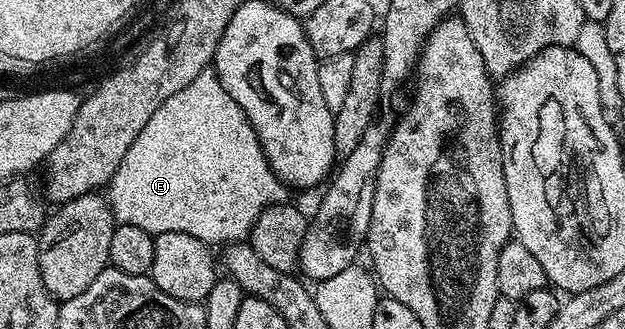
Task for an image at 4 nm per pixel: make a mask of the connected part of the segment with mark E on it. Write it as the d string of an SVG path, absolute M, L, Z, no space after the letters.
M212 67L202 70L191 83L186 83L186 87L182 87L182 91L178 91L178 95L170 95L170 99L166 99L166 103L162 103L162 107L158 107L158 111L154 111L154 115L150 115L146 127L142 127L142 131L138 131L138 139L134 139L134 143L130 143L130 151L126 151L122 163L118 163L118 171L114 171L112 180L106 186L108 206L112 208L112 216L119 224L140 225L142 231L153 235L178 231L186 235L194 235L194 239L211 243L213 246L217 245L216 247L243 242L251 234L258 215L262 215L262 211L269 209L271 205L287 202L288 193L290 194L289 186L280 181L275 171L268 166L268 161L264 157L264 148L260 146L260 141L256 138L256 132L252 130L251 123L244 117L238 103L234 103L234 99L230 99L230 95L224 90L218 79L215 68Z

